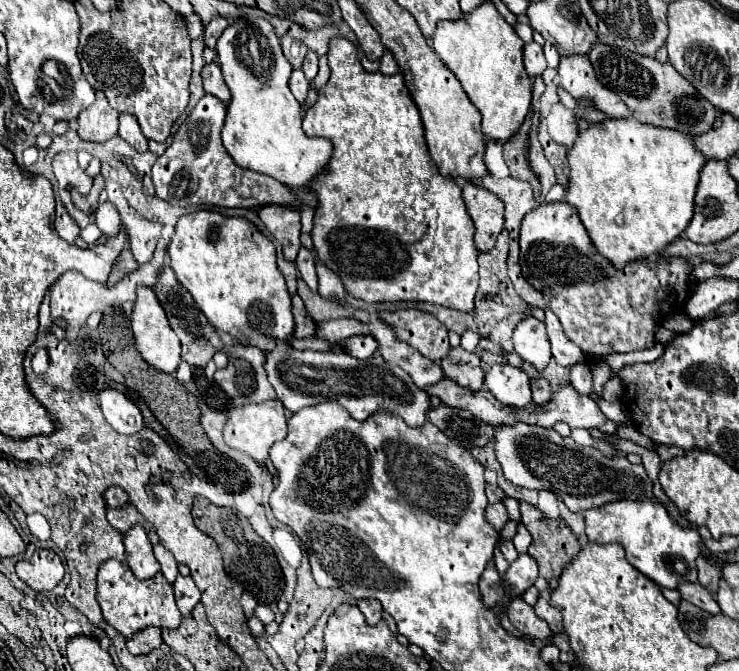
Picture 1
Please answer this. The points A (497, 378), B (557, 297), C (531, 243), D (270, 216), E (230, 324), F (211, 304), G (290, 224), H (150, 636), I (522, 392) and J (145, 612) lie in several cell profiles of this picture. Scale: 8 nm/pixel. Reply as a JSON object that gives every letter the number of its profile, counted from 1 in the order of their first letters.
{"A":1,"B":2,"C":2,"D":3,"E":4,"F":4,"G":3,"H":5,"I":1,"J":6}

